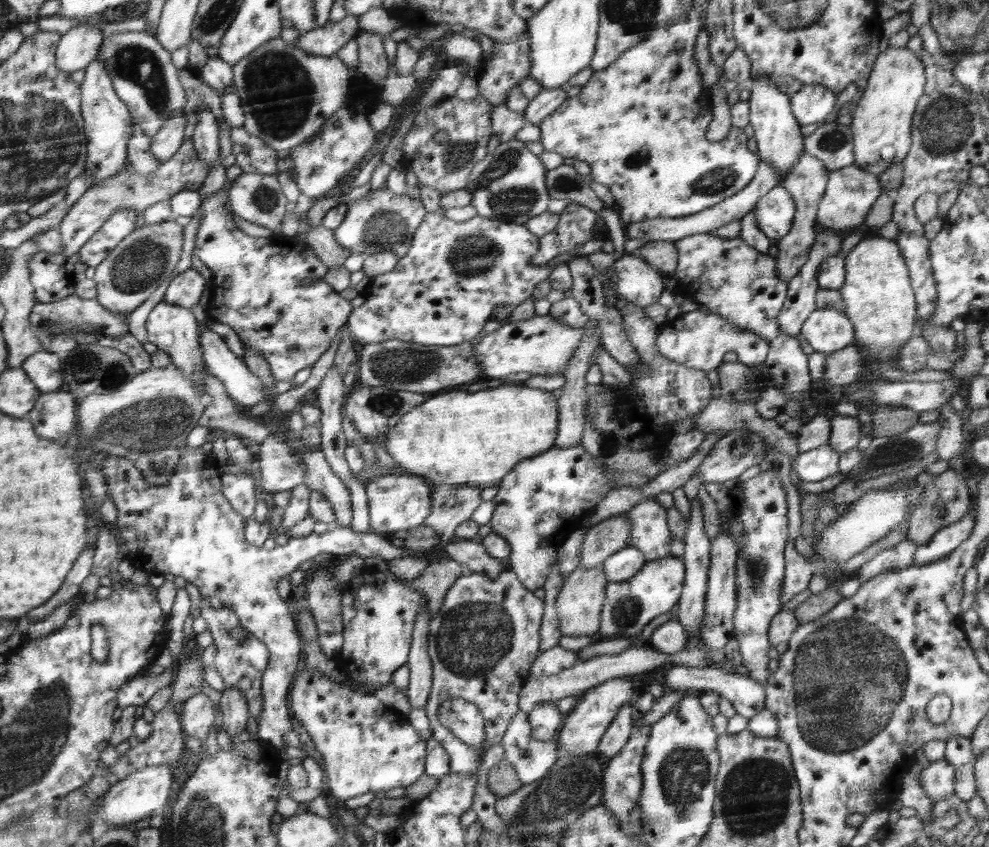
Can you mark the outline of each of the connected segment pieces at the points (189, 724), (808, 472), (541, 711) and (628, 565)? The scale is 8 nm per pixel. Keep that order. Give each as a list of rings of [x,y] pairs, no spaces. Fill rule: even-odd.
[[[200,693],[187,700],[181,712],[181,721],[188,736],[195,736],[204,743],[210,738],[216,722],[216,705],[212,698]]]
[[[829,444],[806,453],[800,453],[793,460],[793,470],[800,480],[806,482],[824,480],[840,471],[840,454]]]
[[[556,701],[538,703],[534,705],[534,710],[527,714],[532,725],[532,737],[540,740],[556,740],[563,724],[563,715],[556,704]]]
[[[626,546],[616,554],[609,556],[601,567],[608,581],[620,582],[632,579],[645,566],[647,558],[641,549]]]

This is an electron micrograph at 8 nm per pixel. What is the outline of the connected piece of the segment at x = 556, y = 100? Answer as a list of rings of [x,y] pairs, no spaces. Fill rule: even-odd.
[[[566,87],[541,89],[541,91],[530,100],[528,108],[523,112],[526,122],[528,122],[528,127],[537,127],[544,118],[552,114],[552,112],[568,98],[568,95],[566,95]]]

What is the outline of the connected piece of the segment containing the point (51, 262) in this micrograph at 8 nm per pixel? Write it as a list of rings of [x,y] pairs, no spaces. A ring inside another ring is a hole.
[[[48,251],[36,252],[29,260],[30,281],[32,286],[37,287],[37,301],[51,303],[64,300],[69,296],[77,294],[78,272],[76,263],[70,262],[70,258],[62,253],[51,253]]]

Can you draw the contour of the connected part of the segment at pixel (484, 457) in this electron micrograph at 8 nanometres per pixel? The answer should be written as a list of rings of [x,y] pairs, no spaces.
[[[520,383],[515,385],[504,384],[497,388],[493,385],[486,390],[477,392],[467,392],[466,387],[454,390],[446,390],[437,394],[431,394],[431,398],[426,400],[420,407],[416,407],[408,415],[402,417],[400,423],[389,432],[388,439],[384,448],[386,453],[400,466],[405,468],[410,474],[421,475],[425,477],[432,485],[446,484],[455,486],[478,485],[483,487],[496,486],[505,478],[519,463],[526,459],[533,459],[536,456],[543,455],[554,446],[556,432],[559,432],[558,421],[559,405],[556,404],[554,396],[550,391],[536,390],[536,388],[528,388]]]

